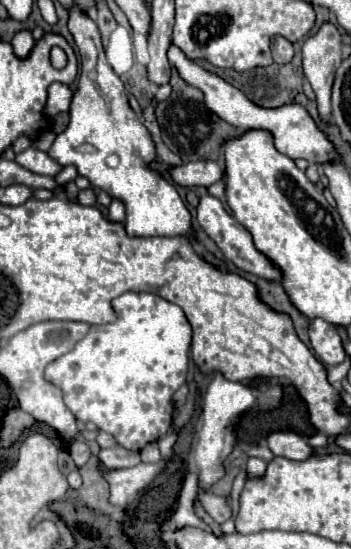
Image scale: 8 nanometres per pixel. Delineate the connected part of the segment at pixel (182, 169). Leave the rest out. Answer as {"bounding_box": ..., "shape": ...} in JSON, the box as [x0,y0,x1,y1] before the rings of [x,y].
{"bounding_box":[170,162,222,186],"shape":[[[188,162],[170,168],[170,176],[180,186],[210,186],[222,178],[216,162]]]}

